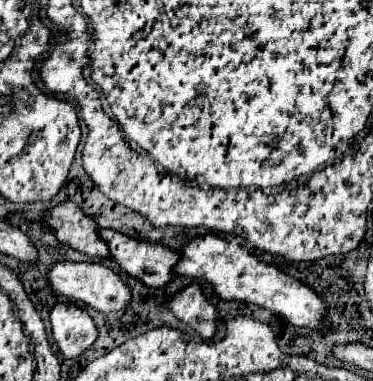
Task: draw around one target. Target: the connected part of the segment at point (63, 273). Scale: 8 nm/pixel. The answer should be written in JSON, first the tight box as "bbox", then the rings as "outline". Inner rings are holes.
{"bbox":[49,262,131,312],"outline":[[[57,262],[49,274],[49,282],[51,286],[61,292],[63,296],[77,300],[89,308],[95,308],[99,312],[115,312],[115,310],[123,310],[129,306],[131,302],[131,288],[127,286],[127,282],[115,274],[111,268],[101,266],[101,264],[91,264],[91,262]]]}

